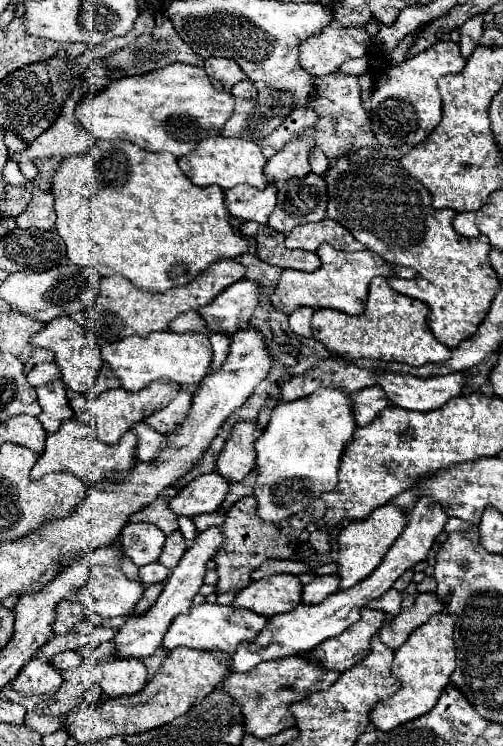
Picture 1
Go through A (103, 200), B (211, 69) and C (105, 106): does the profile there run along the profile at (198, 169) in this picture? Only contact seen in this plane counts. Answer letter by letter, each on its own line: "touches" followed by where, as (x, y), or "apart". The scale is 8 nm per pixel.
A: touches (192, 182)
B: apart
C: touches (197, 144)

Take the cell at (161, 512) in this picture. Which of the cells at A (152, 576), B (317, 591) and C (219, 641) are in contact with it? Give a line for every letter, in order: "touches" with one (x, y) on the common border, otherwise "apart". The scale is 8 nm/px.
A: apart
B: apart
C: apart

